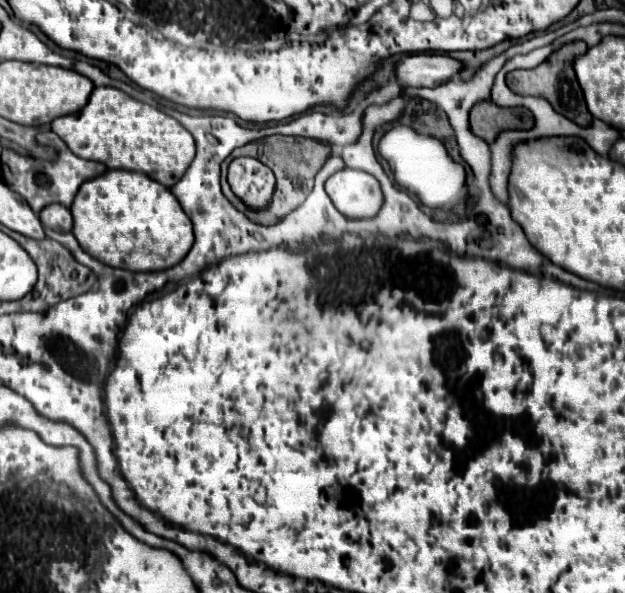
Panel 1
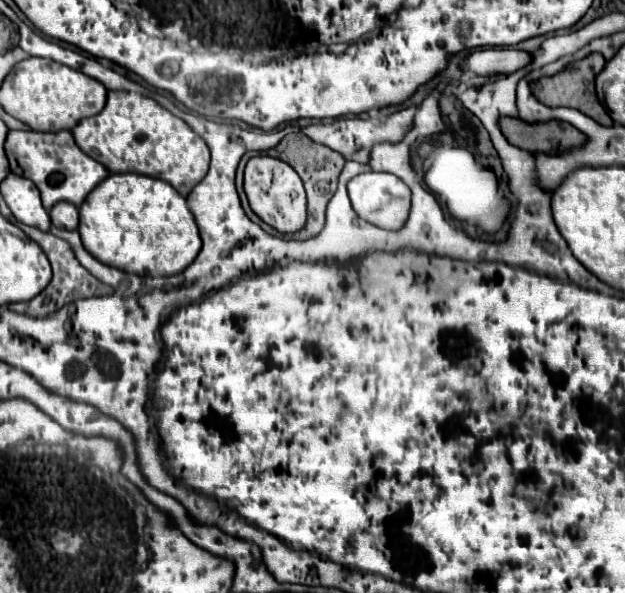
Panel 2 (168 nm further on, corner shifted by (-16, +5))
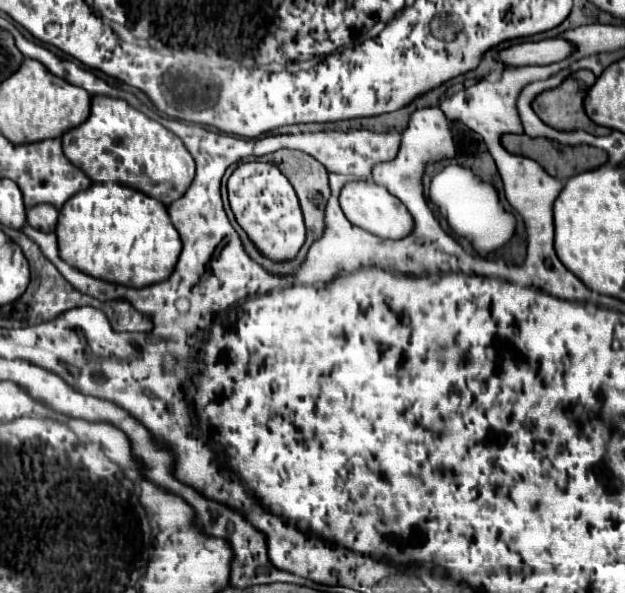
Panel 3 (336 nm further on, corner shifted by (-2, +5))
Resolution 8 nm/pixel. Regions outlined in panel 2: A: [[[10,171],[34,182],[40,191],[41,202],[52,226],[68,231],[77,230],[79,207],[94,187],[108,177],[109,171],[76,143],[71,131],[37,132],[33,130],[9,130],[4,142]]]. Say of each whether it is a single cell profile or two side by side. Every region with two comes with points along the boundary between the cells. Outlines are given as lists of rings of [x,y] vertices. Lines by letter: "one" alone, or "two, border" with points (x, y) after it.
A: two, border (78, 207), (71, 202), (61, 201), (57, 202), (49, 212)

